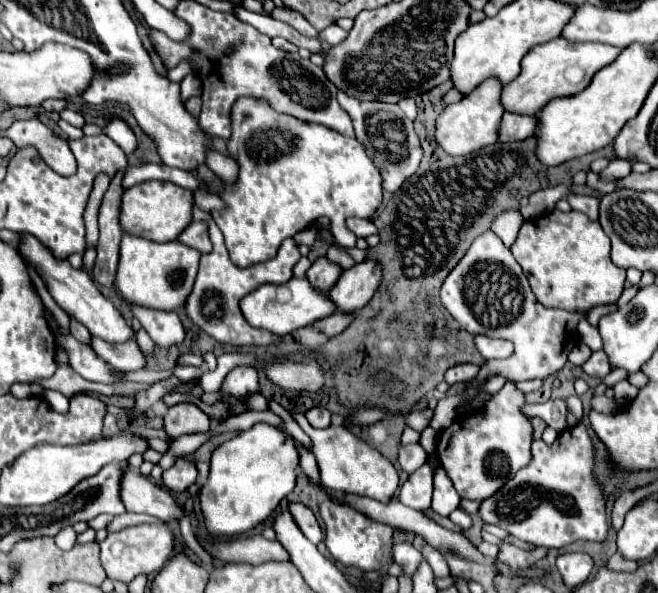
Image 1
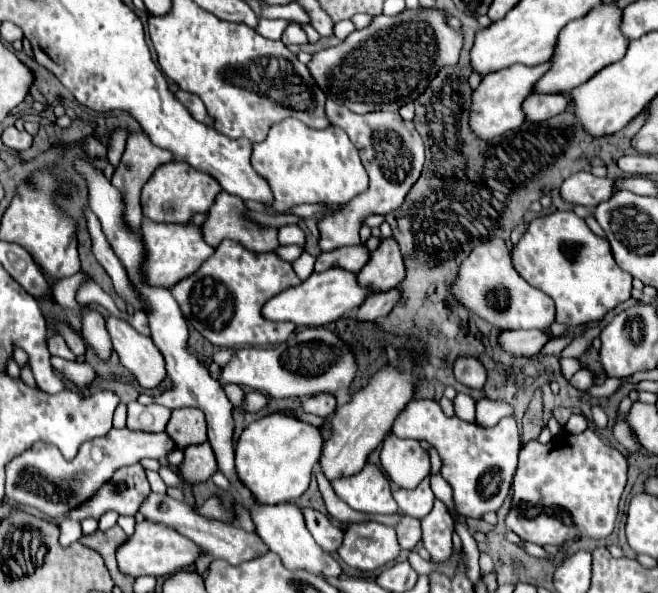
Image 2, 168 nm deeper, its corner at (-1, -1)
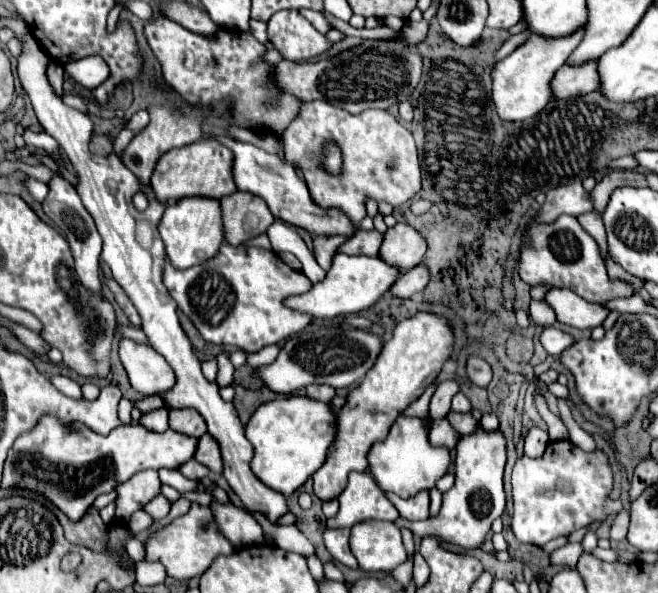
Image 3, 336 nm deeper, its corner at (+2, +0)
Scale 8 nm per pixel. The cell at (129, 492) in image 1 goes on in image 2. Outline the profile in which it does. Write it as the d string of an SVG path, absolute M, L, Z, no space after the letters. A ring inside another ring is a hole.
M150 493L150 497L144 501L144 505L140 507L140 513L148 519L148 521L156 521L156 523L164 523L176 531L180 531L182 535L186 535L188 539L192 539L196 545L200 545L206 555L202 559L196 561L196 571L202 575L206 571L206 567L214 561L214 559L224 559L230 565L240 565L242 561L250 561L254 557L260 557L264 553L268 553L268 547L264 545L264 541L260 541L260 537L256 533L246 533L244 529L236 527L236 525L226 525L220 521L210 521L202 515L198 515L190 505L176 501L168 495L158 495L158 493Z

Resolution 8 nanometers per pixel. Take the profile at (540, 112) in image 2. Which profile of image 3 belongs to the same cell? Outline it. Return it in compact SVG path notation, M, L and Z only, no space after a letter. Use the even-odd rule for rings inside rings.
M597 62L583 64L581 68L571 68L565 64L551 80L553 100L585 96L593 90L597 90Z

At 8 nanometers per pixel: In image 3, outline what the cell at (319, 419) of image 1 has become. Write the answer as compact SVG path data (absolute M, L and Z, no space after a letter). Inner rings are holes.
M309 386L307 388L307 396L311 400L319 400L319 402L331 402L333 396L335 396L335 388L329 388L329 386Z

